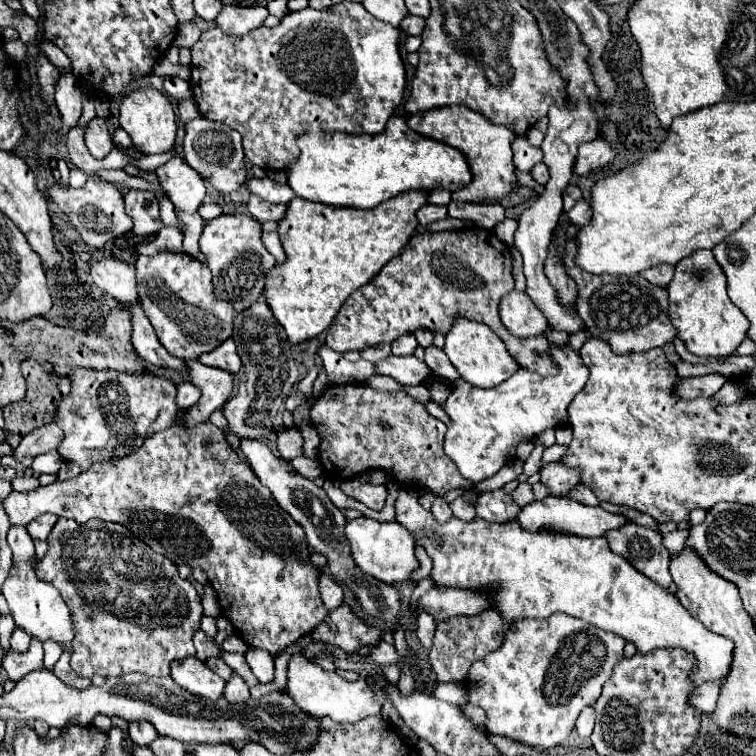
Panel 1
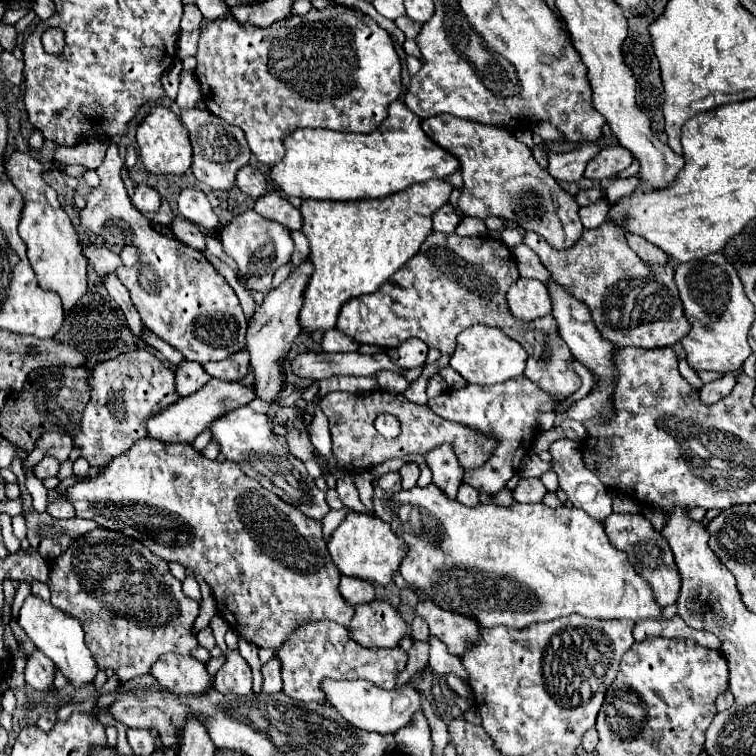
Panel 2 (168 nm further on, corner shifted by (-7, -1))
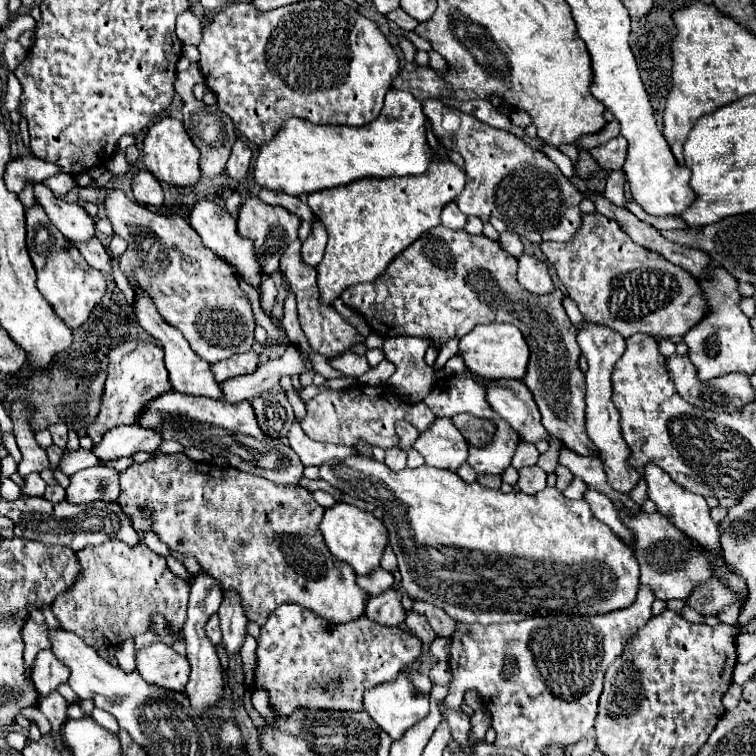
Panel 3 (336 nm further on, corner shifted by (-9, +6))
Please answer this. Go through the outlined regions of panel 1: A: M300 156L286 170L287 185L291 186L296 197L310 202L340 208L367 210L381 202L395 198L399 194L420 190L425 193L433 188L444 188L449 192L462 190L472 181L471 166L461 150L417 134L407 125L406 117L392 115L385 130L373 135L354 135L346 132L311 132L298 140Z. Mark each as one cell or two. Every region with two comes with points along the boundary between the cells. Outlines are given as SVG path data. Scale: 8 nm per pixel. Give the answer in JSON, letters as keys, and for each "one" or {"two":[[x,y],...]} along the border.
{"A":"one"}

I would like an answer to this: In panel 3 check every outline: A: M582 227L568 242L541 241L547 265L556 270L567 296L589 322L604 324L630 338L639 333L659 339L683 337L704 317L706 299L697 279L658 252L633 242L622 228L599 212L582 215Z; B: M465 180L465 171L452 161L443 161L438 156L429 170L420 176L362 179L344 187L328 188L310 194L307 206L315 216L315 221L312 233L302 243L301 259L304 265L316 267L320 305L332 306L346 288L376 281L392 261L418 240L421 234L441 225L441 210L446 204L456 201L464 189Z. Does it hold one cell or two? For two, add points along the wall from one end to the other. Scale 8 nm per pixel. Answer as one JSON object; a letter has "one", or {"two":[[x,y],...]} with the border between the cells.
{"A":"one","B":{"two":[[315,219],[321,223],[326,233],[324,253],[316,267]]}}

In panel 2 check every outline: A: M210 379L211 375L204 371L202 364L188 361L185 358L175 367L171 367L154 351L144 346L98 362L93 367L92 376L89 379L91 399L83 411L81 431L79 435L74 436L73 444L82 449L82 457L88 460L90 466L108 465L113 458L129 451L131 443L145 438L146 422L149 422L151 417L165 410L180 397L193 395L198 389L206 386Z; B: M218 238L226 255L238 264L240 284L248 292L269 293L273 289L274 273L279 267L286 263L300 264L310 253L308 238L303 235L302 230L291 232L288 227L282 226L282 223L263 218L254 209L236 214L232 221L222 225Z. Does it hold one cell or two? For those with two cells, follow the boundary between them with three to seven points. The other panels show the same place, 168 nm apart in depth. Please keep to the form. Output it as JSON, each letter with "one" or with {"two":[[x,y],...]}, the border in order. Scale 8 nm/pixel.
{"A":{"two":[[174,367],[174,387],[181,396]]},"B":{"two":[[291,232],[293,250],[289,257],[289,262]]}}

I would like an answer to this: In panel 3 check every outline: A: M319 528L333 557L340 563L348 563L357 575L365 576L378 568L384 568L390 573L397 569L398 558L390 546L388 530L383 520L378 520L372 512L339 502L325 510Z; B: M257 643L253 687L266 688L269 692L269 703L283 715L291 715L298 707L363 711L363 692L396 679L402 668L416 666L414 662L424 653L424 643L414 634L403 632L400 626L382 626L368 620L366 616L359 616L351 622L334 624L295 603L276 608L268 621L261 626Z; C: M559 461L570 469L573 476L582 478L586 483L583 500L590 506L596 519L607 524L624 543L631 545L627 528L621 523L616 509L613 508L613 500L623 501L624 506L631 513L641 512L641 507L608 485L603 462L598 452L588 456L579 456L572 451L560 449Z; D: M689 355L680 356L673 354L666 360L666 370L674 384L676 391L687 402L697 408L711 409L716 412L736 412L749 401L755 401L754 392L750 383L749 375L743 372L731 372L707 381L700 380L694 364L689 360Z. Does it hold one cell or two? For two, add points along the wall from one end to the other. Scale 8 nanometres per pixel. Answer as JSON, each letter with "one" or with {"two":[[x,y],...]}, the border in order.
{"A":{"two":[[388,540],[379,558],[379,565],[381,567]]},"B":"one","C":{"two":[[586,486],[589,485],[600,489],[612,501]]},"D":"one"}

